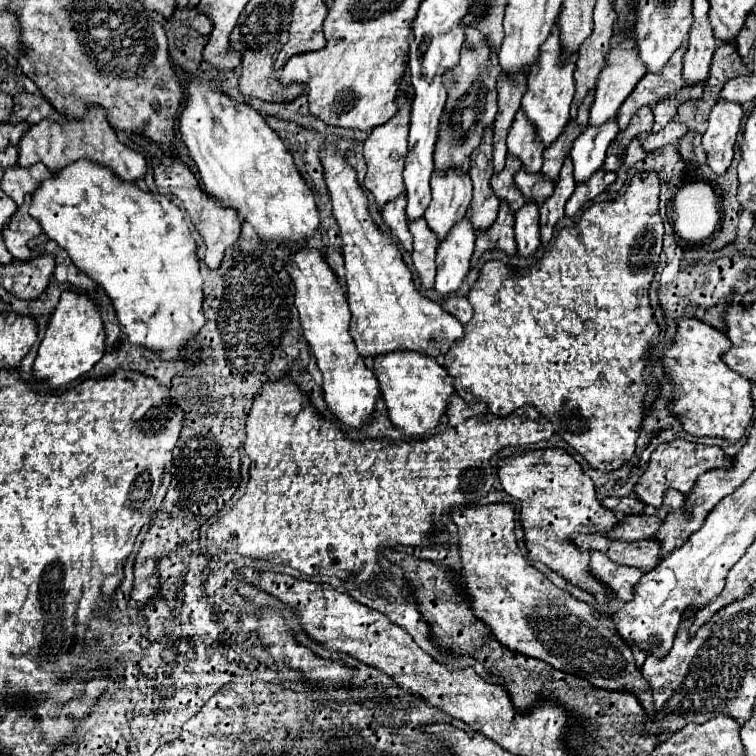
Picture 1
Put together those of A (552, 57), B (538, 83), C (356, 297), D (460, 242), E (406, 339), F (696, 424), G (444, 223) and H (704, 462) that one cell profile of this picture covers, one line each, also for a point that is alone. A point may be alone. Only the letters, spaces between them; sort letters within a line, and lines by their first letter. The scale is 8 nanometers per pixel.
A B
C E
D
F
G
H

